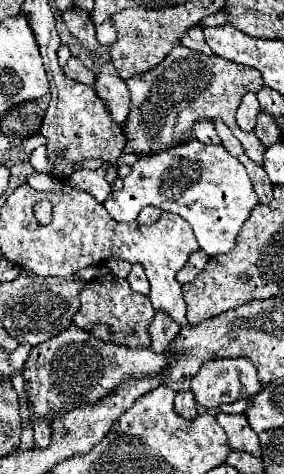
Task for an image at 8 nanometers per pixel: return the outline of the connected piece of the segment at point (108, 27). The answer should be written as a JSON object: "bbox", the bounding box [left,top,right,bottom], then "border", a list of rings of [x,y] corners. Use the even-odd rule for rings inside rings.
{"bbox":[99,19,117,45],"border":[[[107,19],[105,23],[99,25],[99,43],[101,45],[113,45],[117,41],[117,29],[113,27],[113,21]]]}

